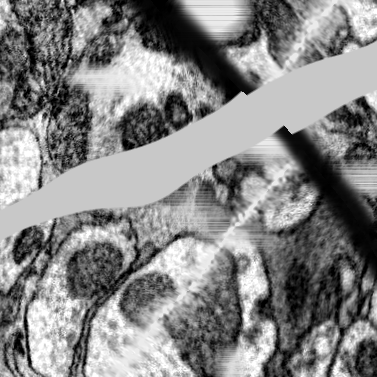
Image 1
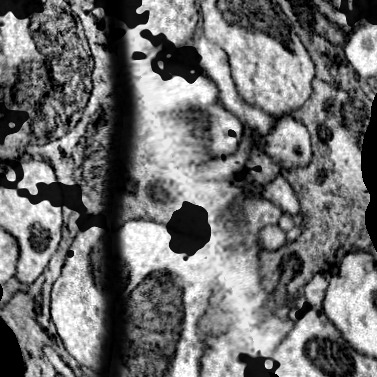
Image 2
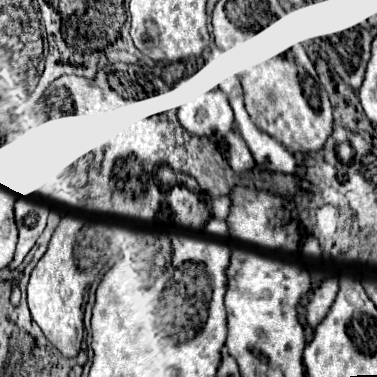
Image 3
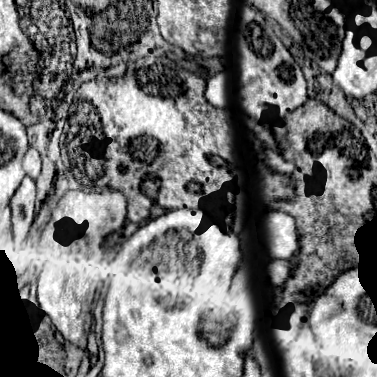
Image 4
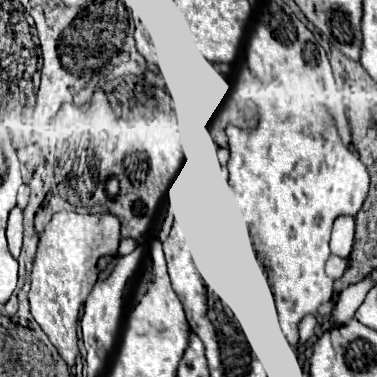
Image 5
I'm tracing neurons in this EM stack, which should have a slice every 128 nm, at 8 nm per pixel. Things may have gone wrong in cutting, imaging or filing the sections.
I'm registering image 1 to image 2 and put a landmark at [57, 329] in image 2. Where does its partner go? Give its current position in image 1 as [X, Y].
[27, 335]

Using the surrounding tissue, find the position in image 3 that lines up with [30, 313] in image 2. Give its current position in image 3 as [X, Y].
[10, 303]

